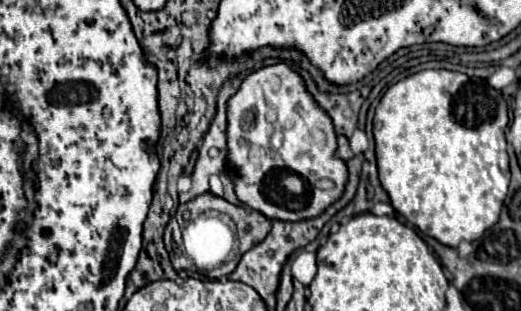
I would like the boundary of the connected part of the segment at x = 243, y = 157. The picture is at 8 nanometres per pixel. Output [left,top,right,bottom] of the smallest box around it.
[226,62,348,222]

